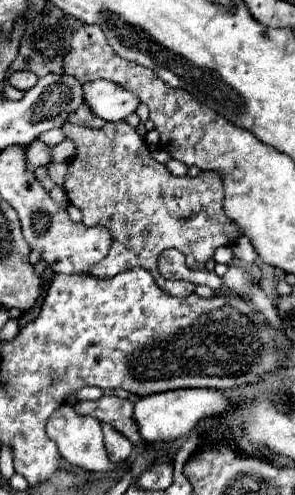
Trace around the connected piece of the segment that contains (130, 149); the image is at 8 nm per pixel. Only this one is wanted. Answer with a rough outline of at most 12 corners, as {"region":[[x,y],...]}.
{"region":[[125,120],[67,122],[63,192],[109,254],[89,270],[161,278],[177,248],[203,270],[243,230],[223,178],[173,176]]}

